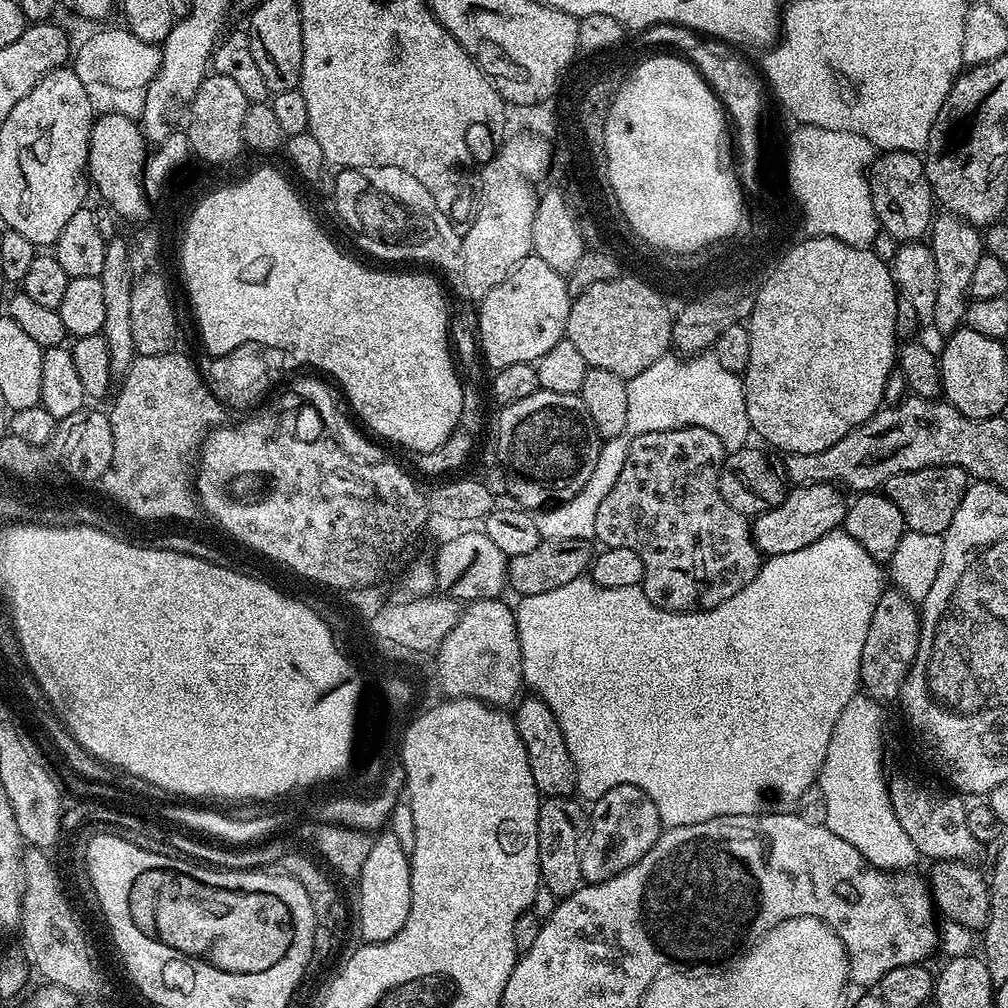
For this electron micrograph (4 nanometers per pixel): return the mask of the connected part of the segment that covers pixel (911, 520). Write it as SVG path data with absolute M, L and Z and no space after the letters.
M942 466L898 474L884 483L882 492L890 498L890 502L894 502L894 506L898 506L898 510L902 510L907 531L918 534L943 534L950 526L950 518L954 518L954 510L958 510L958 502L962 502L969 483L968 473L958 466Z

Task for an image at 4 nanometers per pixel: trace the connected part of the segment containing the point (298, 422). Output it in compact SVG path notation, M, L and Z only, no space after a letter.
M296 380L291 381L287 387L292 391L292 404L280 412L280 429L290 438L298 438L299 443L305 444L333 444L342 454L349 455L353 462L362 462L363 465L374 465L385 463L386 456L383 456L374 445L371 439L363 440L356 433L357 425L347 420L340 413L332 392L320 380Z

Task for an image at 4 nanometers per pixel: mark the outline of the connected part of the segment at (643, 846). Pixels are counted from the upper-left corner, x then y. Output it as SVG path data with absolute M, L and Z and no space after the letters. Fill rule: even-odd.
M619 784L602 798L594 801L590 808L588 835L584 838L584 847L580 849L582 874L589 884L606 882L622 870L634 866L658 842L662 825L658 818L658 806L650 802L650 798L638 786Z

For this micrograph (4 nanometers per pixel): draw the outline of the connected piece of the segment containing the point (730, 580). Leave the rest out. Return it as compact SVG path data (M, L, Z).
M690 426L689 428L647 432L641 436L631 437L627 443L628 448L626 444L626 451L622 456L622 474L618 474L618 482L614 482L614 490L610 490L610 494L606 494L606 499L602 501L602 506L598 506L595 539L601 540L601 545L604 548L629 548L634 550L638 554L638 558L642 558L642 566L644 567L642 587L646 598L650 598L650 602L654 606L664 608L668 612L705 612L722 602L726 602L726 598L734 598L734 594L738 594L738 590L742 590L742 586L749 584L758 574L762 563L762 554L752 540L752 525L749 517L743 516L738 510L734 510L725 502L720 493L719 468L724 464L726 455L722 442L718 442L718 438L714 438L714 434L710 434L710 430Z

